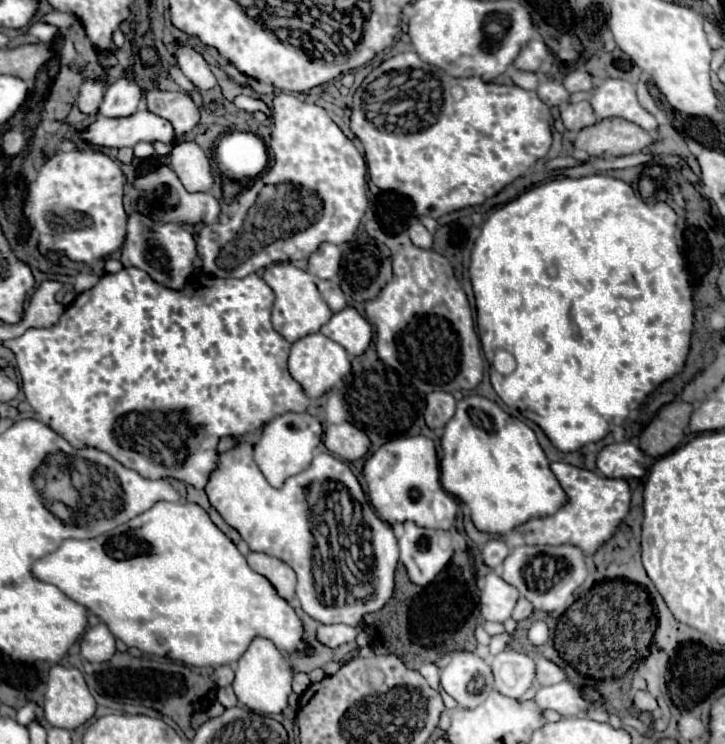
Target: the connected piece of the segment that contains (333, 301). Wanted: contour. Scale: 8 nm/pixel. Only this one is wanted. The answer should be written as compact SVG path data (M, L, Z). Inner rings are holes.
M316 281L316 285L318 285L320 295L324 297L324 301L328 303L328 307L330 307L334 313L336 313L336 311L342 311L342 309L346 307L344 293L342 293L342 289L340 289L336 283L332 283L332 281Z

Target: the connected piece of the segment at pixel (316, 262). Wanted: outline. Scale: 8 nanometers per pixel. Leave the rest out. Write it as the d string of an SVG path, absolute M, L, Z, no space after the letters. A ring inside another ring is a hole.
M322 243L308 259L308 273L318 279L332 279L340 269L340 249L332 243Z

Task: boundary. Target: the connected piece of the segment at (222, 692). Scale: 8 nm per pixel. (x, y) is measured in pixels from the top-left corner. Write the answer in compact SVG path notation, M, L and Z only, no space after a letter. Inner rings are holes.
M220 687L218 689L218 701L224 705L224 707L234 707L236 705L236 695L232 691L232 687Z

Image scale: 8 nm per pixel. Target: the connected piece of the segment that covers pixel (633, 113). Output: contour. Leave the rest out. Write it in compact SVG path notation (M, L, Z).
M606 79L598 85L590 97L590 105L598 119L622 117L640 125L642 129L654 133L658 123L652 113L648 113L636 99L636 85L624 79Z

